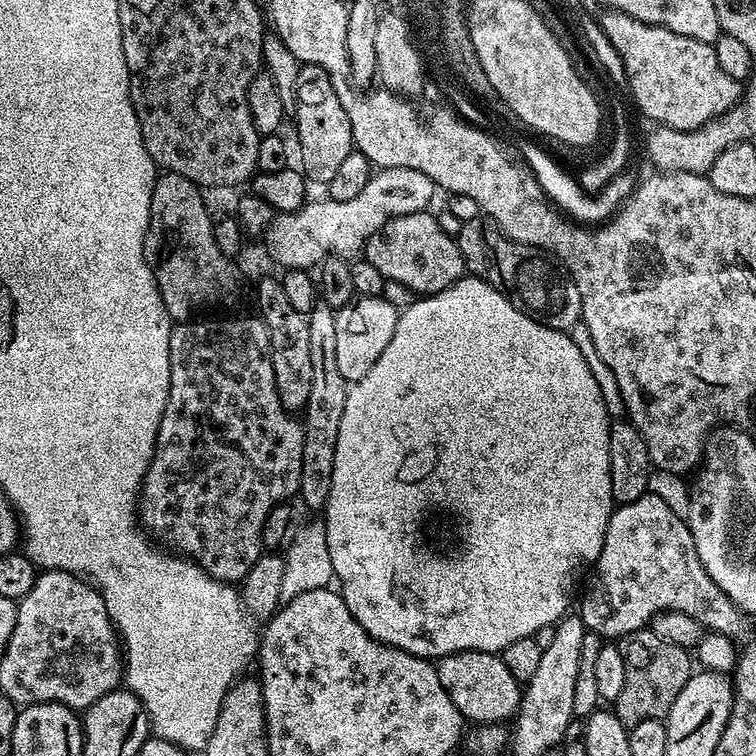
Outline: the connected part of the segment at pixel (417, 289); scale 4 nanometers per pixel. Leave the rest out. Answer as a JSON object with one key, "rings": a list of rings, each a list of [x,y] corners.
{"rings":[[[425,210],[388,220],[378,234],[368,239],[367,260],[384,275],[385,280],[393,279],[394,282],[400,282],[415,294],[431,294],[446,290],[466,272],[460,247],[457,246],[453,236],[446,234],[446,230],[440,228],[439,219],[435,215],[431,216],[432,214],[431,211]]]}

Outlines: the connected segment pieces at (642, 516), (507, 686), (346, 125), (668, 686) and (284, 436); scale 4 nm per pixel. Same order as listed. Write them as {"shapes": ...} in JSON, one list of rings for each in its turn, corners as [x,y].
{"shapes":[[[[648,492],[634,502],[626,502],[613,507],[612,517],[606,526],[606,538],[602,542],[602,554],[594,565],[596,577],[592,580],[592,589],[584,596],[578,615],[585,629],[596,632],[601,638],[612,638],[616,632],[616,608],[640,608],[647,618],[662,612],[681,612],[700,623],[701,629],[709,632],[721,632],[723,636],[739,638],[748,628],[749,617],[737,608],[732,601],[706,574],[694,546],[694,538],[688,529],[688,521],[674,514],[662,498]]],[[[455,652],[439,657],[436,673],[438,682],[442,682],[442,690],[450,694],[450,702],[454,702],[465,721],[473,725],[504,724],[520,710],[522,686],[514,674],[506,670],[503,655],[494,652]]],[[[305,64],[301,67],[297,78],[294,119],[296,119],[296,140],[300,143],[301,162],[299,161],[299,163],[302,165],[302,171],[311,183],[313,180],[320,186],[327,186],[342,170],[342,162],[346,158],[346,154],[354,151],[354,145],[352,143],[350,118],[346,118],[346,110],[342,110],[342,102],[334,90],[332,77],[326,74],[326,70],[322,70],[322,66]]],[[[650,630],[636,632],[633,636],[626,637],[624,641],[619,641],[618,647],[622,654],[622,662],[626,662],[626,682],[622,685],[622,694],[618,694],[618,698],[614,701],[617,718],[626,726],[647,720],[664,720],[670,706],[674,706],[674,698],[682,694],[682,686],[686,686],[688,679],[694,675],[694,660],[689,649],[674,646],[670,642],[662,642],[662,638],[658,638],[658,634]]],[[[259,315],[240,316],[237,320],[200,320],[197,324],[192,323],[177,323],[170,334],[170,394],[166,402],[166,410],[162,414],[162,422],[158,426],[156,449],[148,472],[144,475],[144,484],[140,488],[138,520],[149,537],[155,538],[161,545],[179,550],[187,559],[196,561],[200,568],[209,572],[215,580],[223,580],[226,584],[235,585],[243,581],[250,566],[254,566],[254,562],[258,562],[262,554],[264,523],[270,510],[274,506],[291,501],[293,499],[291,496],[295,497],[299,493],[304,425],[282,406],[278,398],[278,390],[274,382],[274,366],[271,364],[270,334]]]]}

